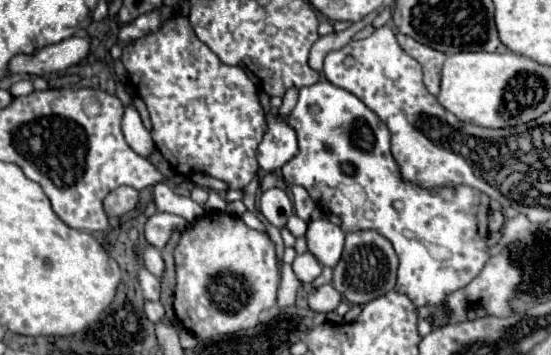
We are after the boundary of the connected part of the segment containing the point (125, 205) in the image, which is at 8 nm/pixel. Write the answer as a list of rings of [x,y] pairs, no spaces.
[[[120,186],[104,198],[104,210],[108,216],[120,218],[138,204],[138,190],[132,186]]]

